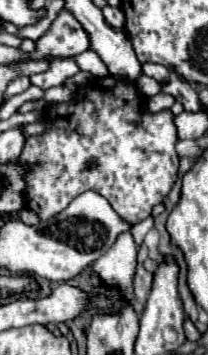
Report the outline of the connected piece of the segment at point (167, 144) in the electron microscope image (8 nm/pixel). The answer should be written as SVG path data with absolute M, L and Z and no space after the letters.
M110 75L102 79L90 79L88 85L78 91L72 105L54 105L48 111L48 121L52 127L46 135L26 139L20 161L36 163L32 175L26 177L28 207L36 211L42 221L46 221L66 209L68 203L80 193L96 191L108 199L112 209L126 223L138 223L146 219L152 207L164 201L178 177L178 153L174 149L178 137L172 119L174 115L170 111L156 115L146 113L142 107L142 95L136 91L134 83L120 81Z

